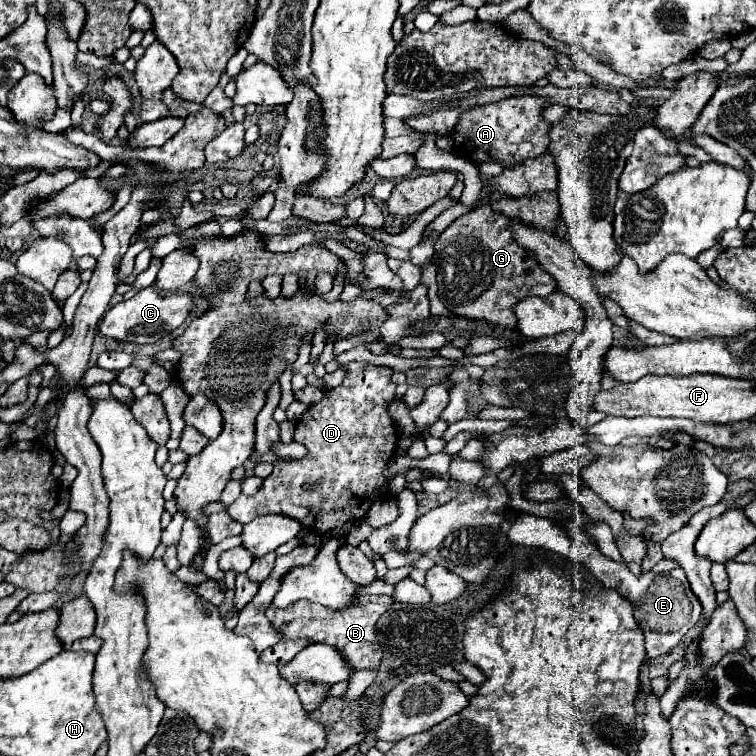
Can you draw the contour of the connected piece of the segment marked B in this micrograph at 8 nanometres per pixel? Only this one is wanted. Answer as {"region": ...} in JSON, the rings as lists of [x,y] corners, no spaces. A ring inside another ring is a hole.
{"region":[[[368,595],[368,597],[360,599],[360,605],[356,609],[348,609],[344,613],[332,613],[330,609],[324,609],[320,605],[296,601],[296,605],[292,605],[292,609],[274,609],[274,605],[268,605],[266,617],[286,639],[312,637],[316,643],[334,645],[356,667],[356,671],[362,671],[362,669],[374,669],[380,665],[382,649],[376,639],[376,633],[378,633],[376,623],[382,617],[382,613],[386,613],[392,607],[392,603],[394,603],[394,597]]]}

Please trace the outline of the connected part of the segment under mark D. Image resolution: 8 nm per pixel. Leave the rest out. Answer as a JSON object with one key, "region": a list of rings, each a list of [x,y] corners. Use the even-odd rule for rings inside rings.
{"region":[[[358,361],[344,363],[342,367],[346,371],[344,381],[336,389],[326,391],[322,401],[310,405],[306,413],[300,417],[300,421],[296,423],[294,441],[302,443],[308,453],[302,459],[288,459],[288,461],[276,459],[274,471],[264,479],[260,491],[252,497],[238,497],[228,507],[228,513],[236,521],[248,523],[250,519],[260,515],[286,515],[296,519],[302,527],[308,527],[320,535],[328,535],[340,531],[346,521],[362,521],[368,509],[376,501],[388,499],[386,493],[390,491],[392,479],[386,475],[386,469],[396,453],[396,443],[398,443],[398,431],[394,427],[392,417],[388,415],[388,405],[394,401],[394,391],[396,391],[396,385],[390,381],[392,369],[384,365],[358,363]],[[306,483],[316,485],[316,489],[306,491],[302,487]]]}

